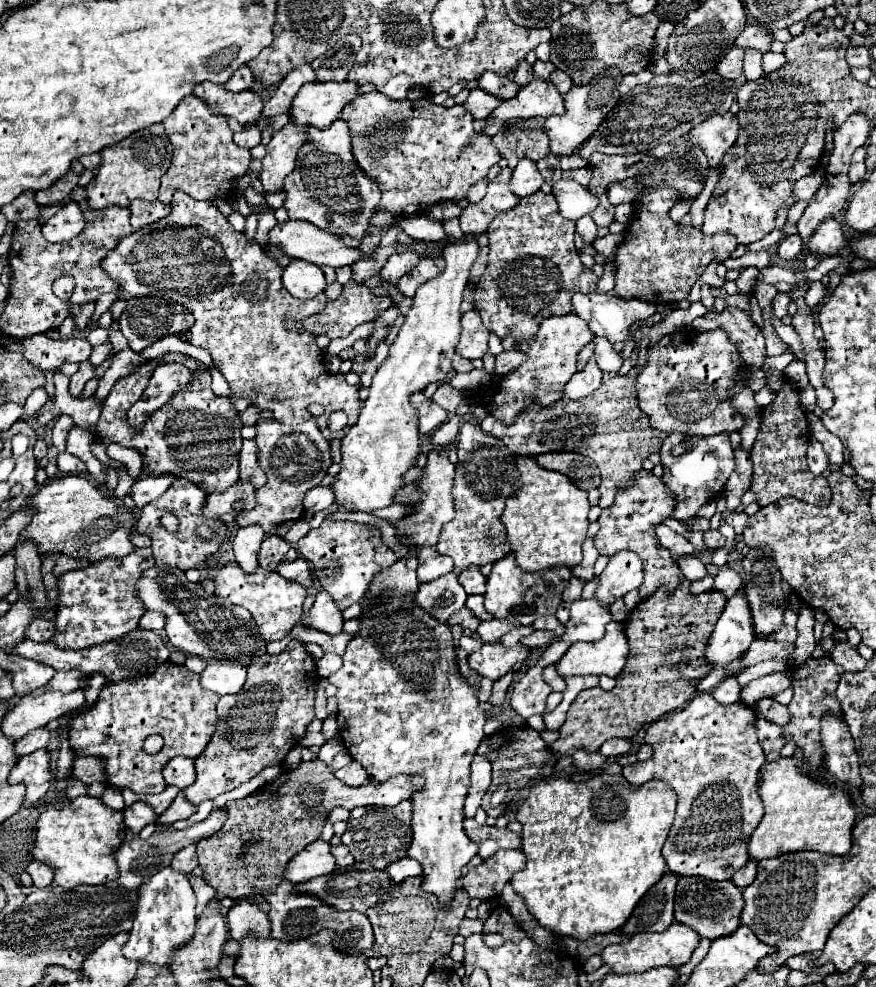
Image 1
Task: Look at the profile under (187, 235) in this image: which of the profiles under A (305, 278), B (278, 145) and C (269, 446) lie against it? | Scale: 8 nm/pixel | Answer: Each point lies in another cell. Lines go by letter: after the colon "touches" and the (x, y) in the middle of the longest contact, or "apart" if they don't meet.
A: touches (292, 294)
B: apart
C: touches (289, 423)

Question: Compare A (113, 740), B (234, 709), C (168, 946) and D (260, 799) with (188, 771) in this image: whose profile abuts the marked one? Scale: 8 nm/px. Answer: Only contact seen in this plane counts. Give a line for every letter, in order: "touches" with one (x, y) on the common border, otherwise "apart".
A: touches (168, 761)
B: touches (195, 775)
C: apart
D: apart

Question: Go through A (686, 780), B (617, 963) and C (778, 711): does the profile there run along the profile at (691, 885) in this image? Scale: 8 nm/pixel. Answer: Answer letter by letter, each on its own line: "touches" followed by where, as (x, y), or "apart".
A: touches (705, 877)
B: touches (688, 927)
C: apart

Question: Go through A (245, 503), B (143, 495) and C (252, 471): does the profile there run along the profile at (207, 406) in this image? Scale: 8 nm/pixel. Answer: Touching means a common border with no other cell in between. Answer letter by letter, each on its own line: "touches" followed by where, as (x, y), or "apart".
A: touches (223, 490)
B: touches (161, 473)
C: touches (238, 460)

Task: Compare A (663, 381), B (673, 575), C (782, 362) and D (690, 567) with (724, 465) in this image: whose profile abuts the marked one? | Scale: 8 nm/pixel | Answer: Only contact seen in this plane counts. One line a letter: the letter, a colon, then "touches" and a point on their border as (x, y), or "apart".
A: touches (698, 436)
B: touches (667, 488)
C: apart
D: apart

